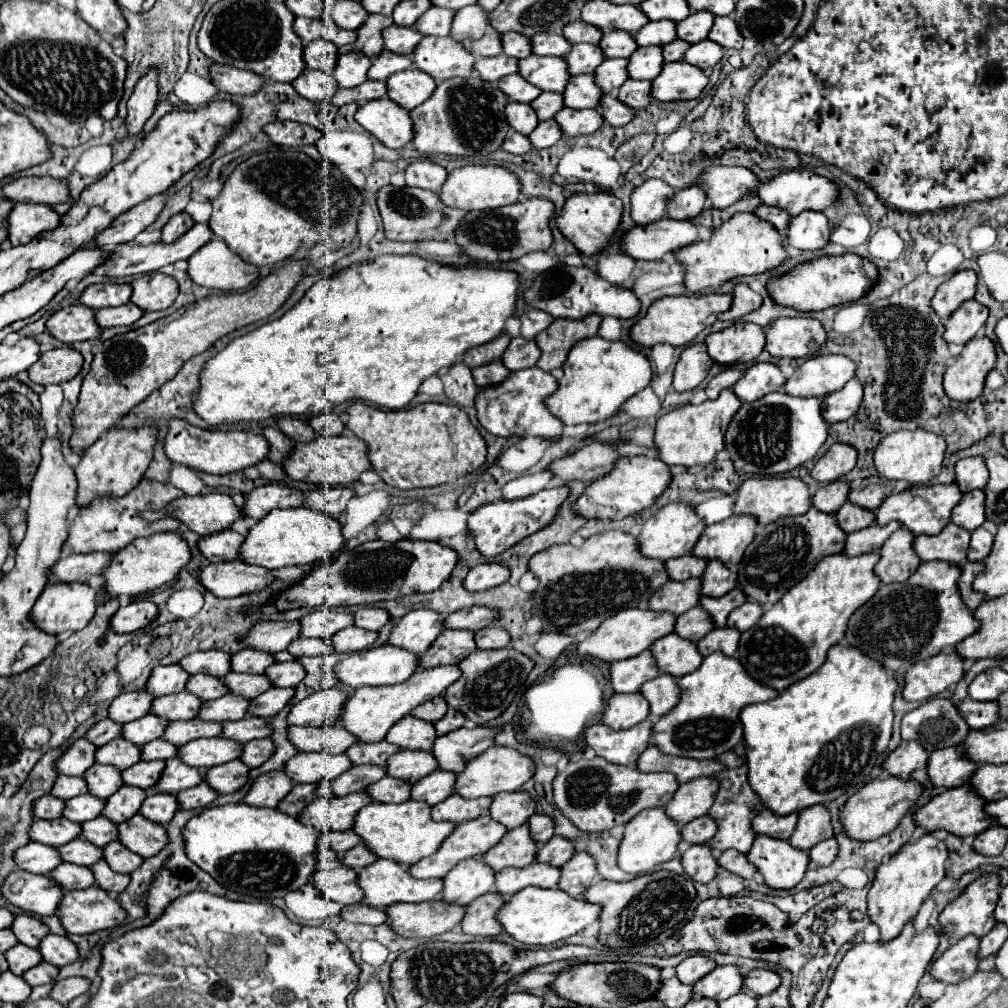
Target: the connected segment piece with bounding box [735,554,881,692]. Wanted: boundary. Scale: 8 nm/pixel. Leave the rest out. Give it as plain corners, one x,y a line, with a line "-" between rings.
833,554
821,560
809,576
763,612
755,630
741,634
735,656
745,672
753,680
779,692
815,672
825,662
827,650
843,640
849,616
879,590
881,582
873,572
877,560
879,554
861,554
853,558

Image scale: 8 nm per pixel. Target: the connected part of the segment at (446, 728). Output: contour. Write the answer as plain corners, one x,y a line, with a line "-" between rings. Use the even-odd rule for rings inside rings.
449,708
447,714
445,714
441,720
437,720
433,726
435,726
437,736
443,736
443,734
447,734
447,732
453,732
453,730
461,728
463,722
465,722
465,716
463,716
459,710

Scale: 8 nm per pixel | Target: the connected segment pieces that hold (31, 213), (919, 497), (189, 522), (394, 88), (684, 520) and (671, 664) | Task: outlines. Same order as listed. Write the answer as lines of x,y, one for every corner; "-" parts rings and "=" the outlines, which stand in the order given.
15,202
9,212
9,242
11,246
27,244
41,232
55,228
59,220
59,214
51,206
=
935,484
935,486
913,486
909,490
903,492
895,492
889,494
881,506
875,512
875,524
885,526
891,520
897,520
903,528
911,530
915,536
927,534
927,536
935,536
939,534
951,516
951,510
955,508
955,504
961,500
961,490
957,488
957,484
=
217,492
205,496
177,498
165,508
165,516
167,514
173,514
189,530
201,536
223,532
243,516
241,508
235,506
229,494
217,494
=
417,68
397,72
387,80
387,96
405,110
423,104
433,94
433,88
435,80
=
675,502
675,504
667,504
665,508
661,508
657,514
653,514
649,520
643,522
641,532
637,536
639,542
639,552
647,558
655,558
661,562
667,562
669,558
679,558
685,556
693,550
693,546
697,544
701,532
703,532
705,524
703,520
695,514
695,510
687,504
=
669,634
661,640
655,640
649,648
659,672
671,674
675,678
685,676
685,672
693,672
701,662
703,656
697,652
697,646
677,634

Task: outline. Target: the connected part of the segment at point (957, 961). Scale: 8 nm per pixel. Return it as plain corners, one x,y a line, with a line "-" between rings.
975,936
961,938
933,962
931,976
947,984
957,984
969,978
977,970
977,946
979,938

